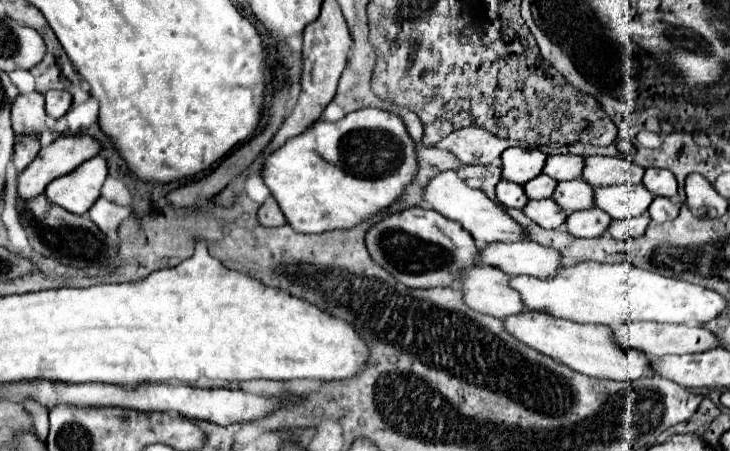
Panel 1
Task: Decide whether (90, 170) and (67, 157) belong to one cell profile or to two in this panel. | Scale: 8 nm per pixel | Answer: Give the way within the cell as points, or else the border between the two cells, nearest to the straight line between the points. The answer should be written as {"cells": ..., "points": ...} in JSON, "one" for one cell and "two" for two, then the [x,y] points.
{"cells":"two","points":[[45,193],[46,186],[52,180],[69,174],[72,170],[78,168],[80,164],[86,162],[86,160],[90,160],[90,158],[98,155]]}

